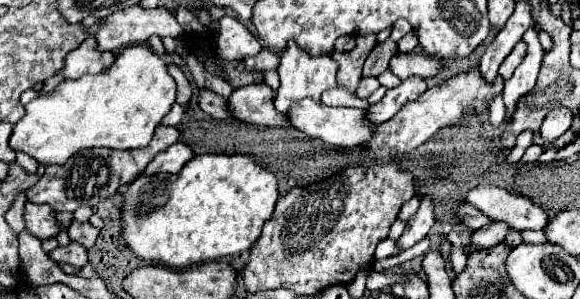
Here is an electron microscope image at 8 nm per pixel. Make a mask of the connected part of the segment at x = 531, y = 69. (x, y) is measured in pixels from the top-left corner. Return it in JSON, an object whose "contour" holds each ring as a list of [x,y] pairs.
{"contour":[[[529,27],[523,35],[521,41],[525,41],[527,45],[527,53],[525,59],[521,61],[521,65],[515,69],[513,77],[505,81],[505,89],[503,89],[503,101],[507,105],[507,119],[513,115],[515,111],[515,103],[519,97],[523,97],[527,91],[531,91],[535,87],[537,81],[537,73],[541,67],[541,59],[543,59],[543,47],[539,43],[539,33],[535,31],[535,27]]]}

